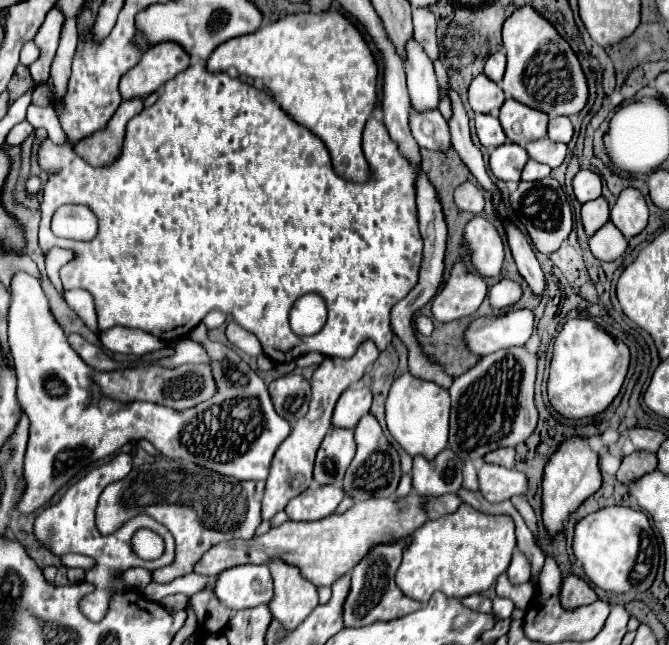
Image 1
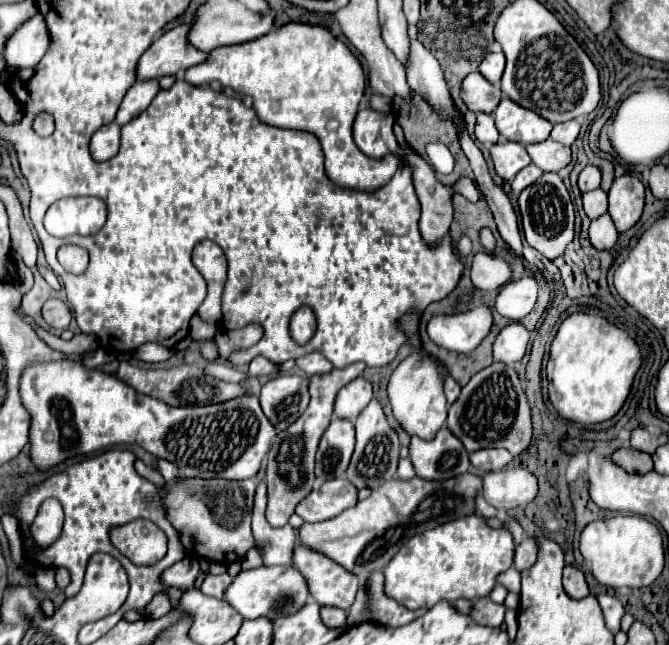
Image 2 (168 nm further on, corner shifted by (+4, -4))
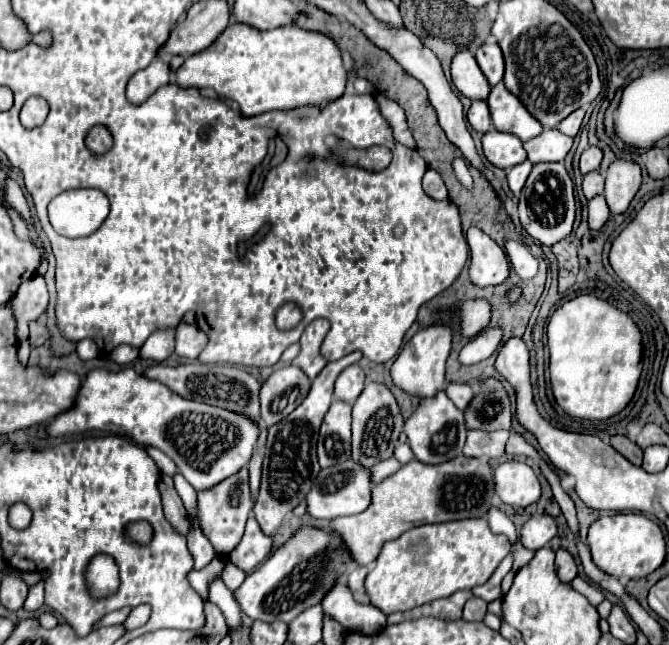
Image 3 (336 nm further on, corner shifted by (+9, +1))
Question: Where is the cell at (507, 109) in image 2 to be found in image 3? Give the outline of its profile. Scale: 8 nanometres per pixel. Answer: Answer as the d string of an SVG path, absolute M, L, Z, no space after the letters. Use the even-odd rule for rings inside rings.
M499 83L491 89L487 103L491 109L495 129L513 133L523 143L537 137L543 131L539 127L539 121L535 117L531 117L531 113L523 107L523 103L519 103L519 99L515 95L511 95L511 91L507 91L507 87L503 83Z

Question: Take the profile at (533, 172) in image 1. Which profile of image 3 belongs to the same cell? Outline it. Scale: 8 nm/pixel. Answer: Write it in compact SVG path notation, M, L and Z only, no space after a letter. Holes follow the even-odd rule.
M531 161L519 163L519 165L515 165L515 167L507 173L507 183L509 183L509 189L513 191L515 197L519 197L525 181L527 181L527 177L529 177L529 173L531 173Z

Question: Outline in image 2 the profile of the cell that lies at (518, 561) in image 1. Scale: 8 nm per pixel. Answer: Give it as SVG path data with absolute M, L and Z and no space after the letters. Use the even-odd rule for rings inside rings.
M526 538L526 540L516 548L514 568L516 568L518 572L524 572L524 570L528 570L534 562L536 562L536 542L534 542L534 538Z

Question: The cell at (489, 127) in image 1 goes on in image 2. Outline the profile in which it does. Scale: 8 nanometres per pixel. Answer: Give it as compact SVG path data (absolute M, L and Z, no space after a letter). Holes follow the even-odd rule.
M478 114L474 134L476 134L478 142L482 142L484 146L492 146L492 144L500 142L500 134L498 134L498 130L496 130L494 116L492 116L492 114Z

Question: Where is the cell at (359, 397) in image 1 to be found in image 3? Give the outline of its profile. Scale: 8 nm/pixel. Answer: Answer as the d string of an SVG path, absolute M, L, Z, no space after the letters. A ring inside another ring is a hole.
M355 363L349 365L347 369L341 371L341 375L335 381L335 397L347 403L353 403L365 387L365 373L363 369Z

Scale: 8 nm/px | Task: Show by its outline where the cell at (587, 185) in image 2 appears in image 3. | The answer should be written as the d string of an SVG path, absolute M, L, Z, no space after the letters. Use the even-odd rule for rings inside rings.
M589 145L589 147L583 151L583 155L581 155L581 163L579 163L581 173L585 175L587 171L599 169L601 159L603 159L603 151L601 151L599 147L595 147L595 145Z

